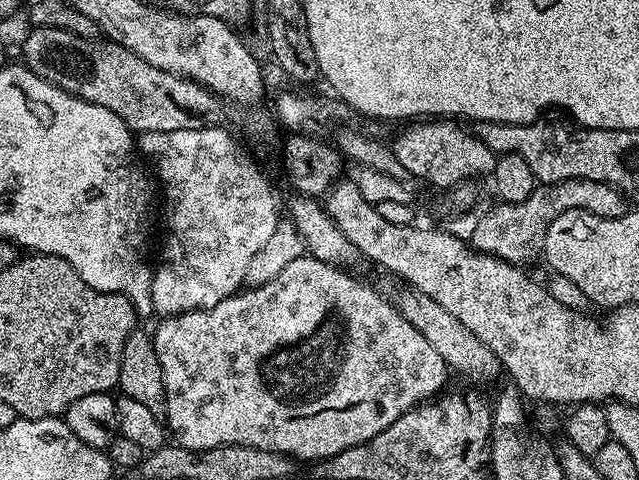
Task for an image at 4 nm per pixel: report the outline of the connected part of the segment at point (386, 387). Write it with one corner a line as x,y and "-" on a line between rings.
310,256
293,260
273,280
260,286
240,289
227,299
209,310
185,311
183,314
172,314
162,319
160,326
153,330
157,364
161,364
161,376
165,384
165,400
162,413
165,415
165,426
176,443
190,450
208,450
218,446
228,446
236,442
242,446
252,446
258,450
268,450
274,454
285,454
289,458
314,464
325,458
337,456
337,452
345,452
345,448
353,448
353,444
361,444
365,440
373,440
377,432
389,428
393,420
405,416
413,407
424,400
431,400
444,389
449,377
445,360
433,349
433,344
425,340
405,316
397,308
387,303
387,299
373,286
366,286
346,274
346,269
330,262
322,262

